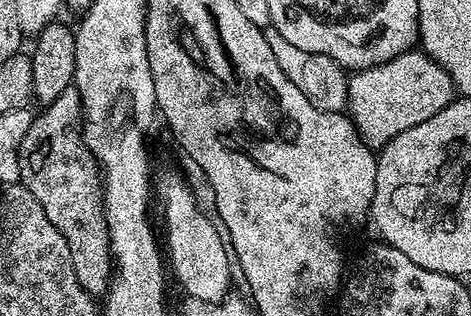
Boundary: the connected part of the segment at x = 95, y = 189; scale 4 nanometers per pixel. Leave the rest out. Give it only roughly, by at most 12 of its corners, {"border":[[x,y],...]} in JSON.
{"border":[[74,85],[21,141],[19,182],[91,296],[111,286],[103,177]]}

